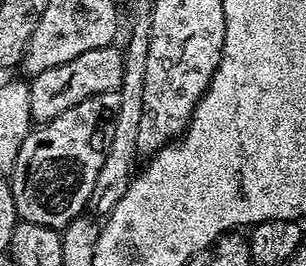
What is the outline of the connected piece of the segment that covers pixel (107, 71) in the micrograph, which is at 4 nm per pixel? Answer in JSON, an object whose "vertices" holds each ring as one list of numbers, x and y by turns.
{"vertices":[[119,46,90,49,74,57,74,61,66,61,66,65,54,65,42,73,31,76,30,113,37,124,49,123,58,113,66,113,66,109,74,109,82,101,95,95,119,91,124,72,124,53]]}

